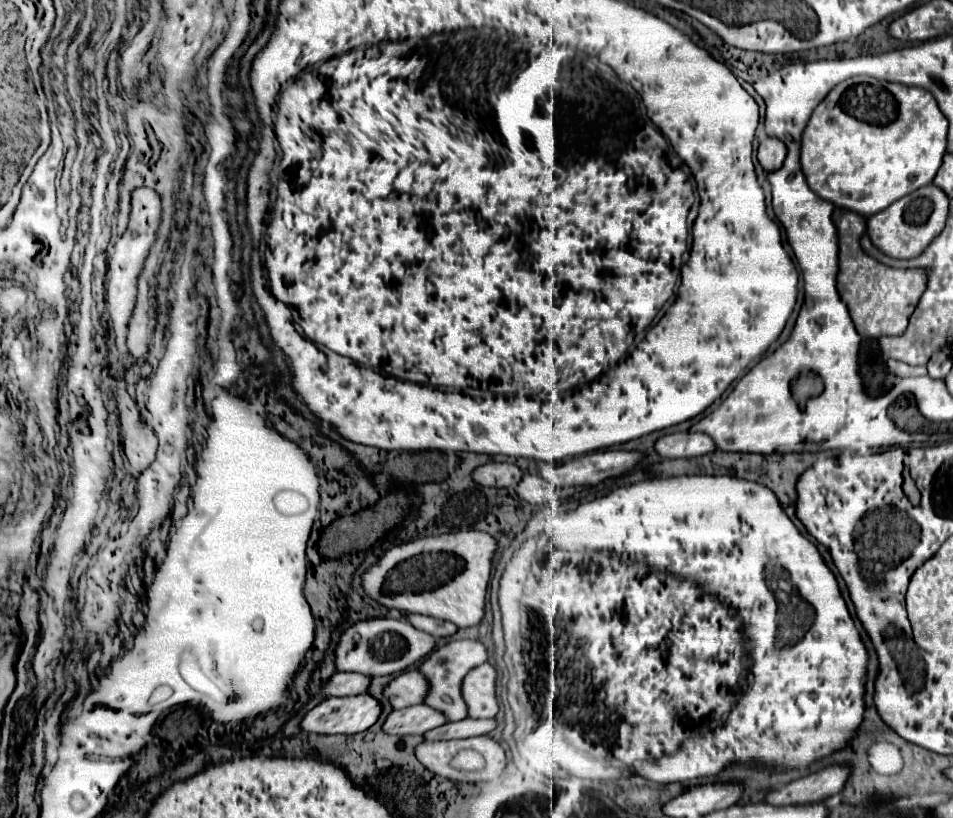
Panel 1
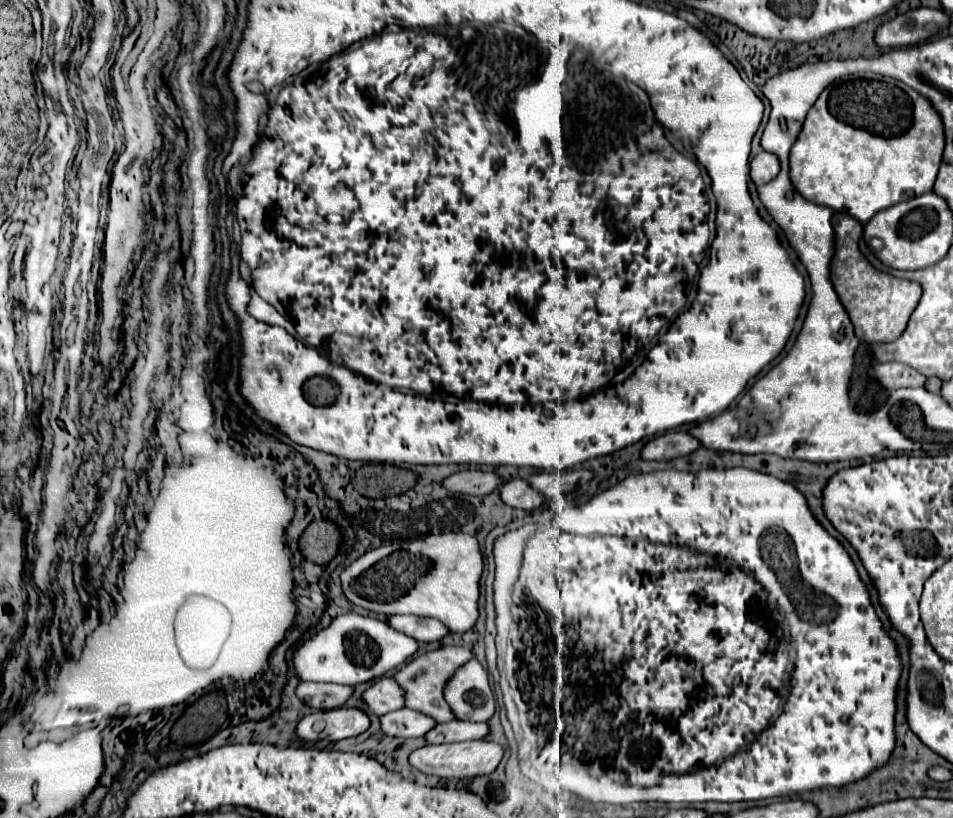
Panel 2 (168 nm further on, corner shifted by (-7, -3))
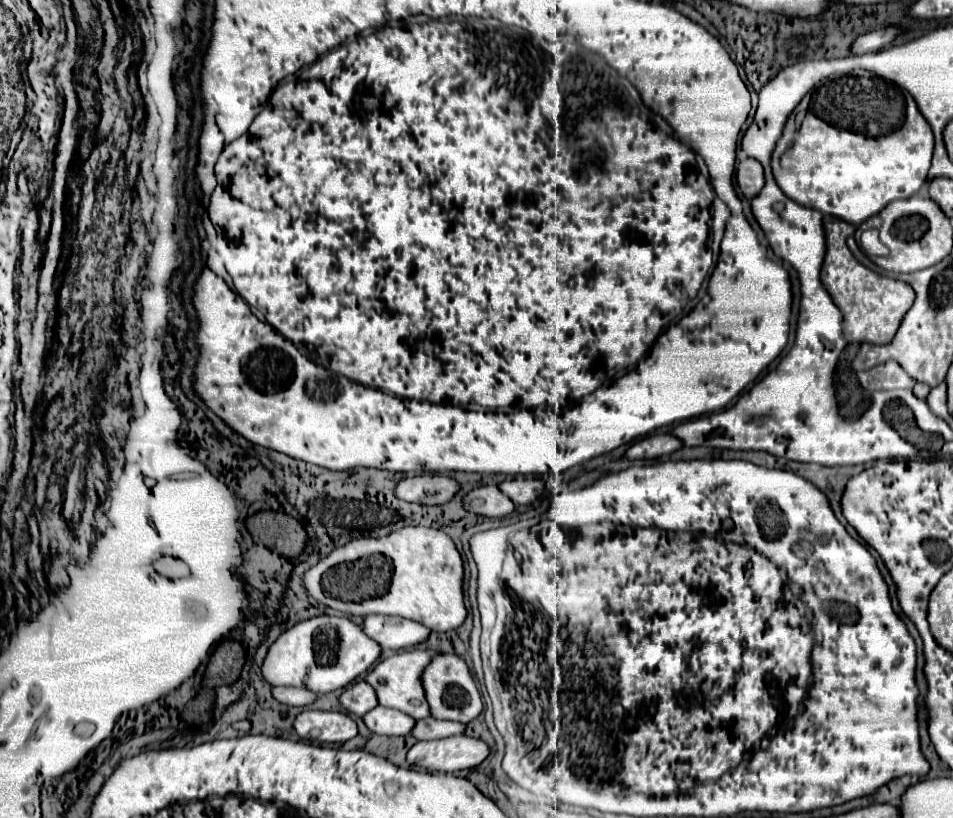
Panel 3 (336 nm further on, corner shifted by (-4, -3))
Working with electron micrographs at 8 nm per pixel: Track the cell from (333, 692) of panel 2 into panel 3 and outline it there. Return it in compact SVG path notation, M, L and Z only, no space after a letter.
M274 686L272 696L288 706L306 706L316 700L316 694L306 688L290 688L290 686Z

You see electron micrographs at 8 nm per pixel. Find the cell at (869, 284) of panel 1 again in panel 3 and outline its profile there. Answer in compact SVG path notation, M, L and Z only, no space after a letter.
M824 216L824 234L826 234L826 256L822 264L820 280L834 304L842 312L842 336L848 344L852 342L870 342L870 344L886 344L896 334L900 320L908 312L914 302L914 290L910 284L902 280L892 280L880 276L866 266L862 266L846 246L846 238L854 234L854 226L836 218Z

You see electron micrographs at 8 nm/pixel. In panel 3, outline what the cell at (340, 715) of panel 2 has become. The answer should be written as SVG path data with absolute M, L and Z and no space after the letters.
M306 710L294 720L294 730L300 738L308 736L318 742L338 742L344 744L358 734L356 722L344 712L320 712Z

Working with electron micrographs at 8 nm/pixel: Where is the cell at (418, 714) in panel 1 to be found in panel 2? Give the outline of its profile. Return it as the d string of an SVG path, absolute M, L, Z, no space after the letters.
M401 708L381 716L381 730L387 736L399 736L399 738L425 736L431 728L435 728L435 724L437 724L435 720L411 708Z

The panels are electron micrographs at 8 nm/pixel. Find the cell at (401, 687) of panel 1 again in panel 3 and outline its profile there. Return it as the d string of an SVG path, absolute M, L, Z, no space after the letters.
M358 680L352 686L348 686L338 696L338 702L346 712L356 714L356 716L364 716L366 712L370 712L372 708L378 706L378 700L376 700L376 694L374 694L372 686L366 684L364 680Z

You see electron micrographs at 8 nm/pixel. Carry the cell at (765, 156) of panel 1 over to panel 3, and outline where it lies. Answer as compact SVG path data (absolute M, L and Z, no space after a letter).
M742 156L736 166L736 182L746 200L752 200L764 186L762 166L754 158Z

